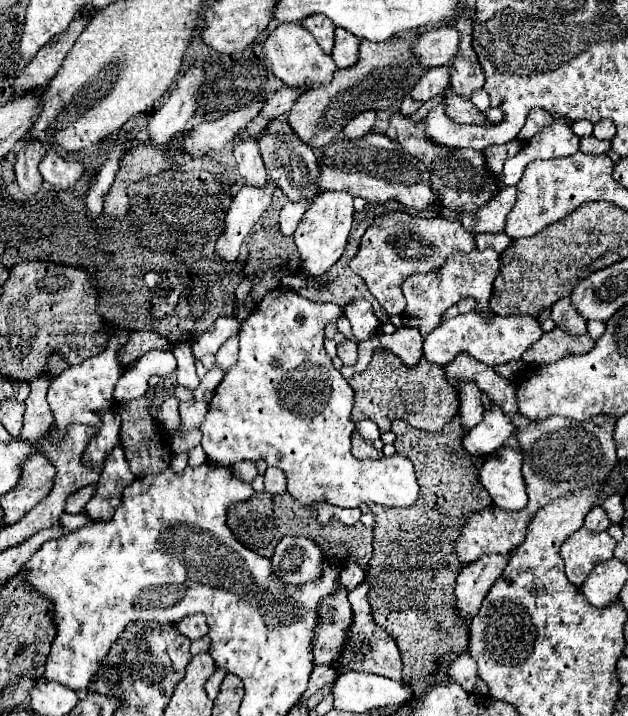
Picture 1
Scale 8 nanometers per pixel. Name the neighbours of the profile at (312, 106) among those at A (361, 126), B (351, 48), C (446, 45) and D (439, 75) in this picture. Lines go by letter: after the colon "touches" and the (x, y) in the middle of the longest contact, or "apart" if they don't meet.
A: touches (358, 115)
B: touches (355, 62)
C: touches (412, 53)
D: touches (416, 83)

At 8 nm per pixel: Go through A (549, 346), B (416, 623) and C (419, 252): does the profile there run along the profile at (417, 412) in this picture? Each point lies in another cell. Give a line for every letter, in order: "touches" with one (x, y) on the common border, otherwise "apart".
A: apart
B: touches (421, 428)
C: apart

